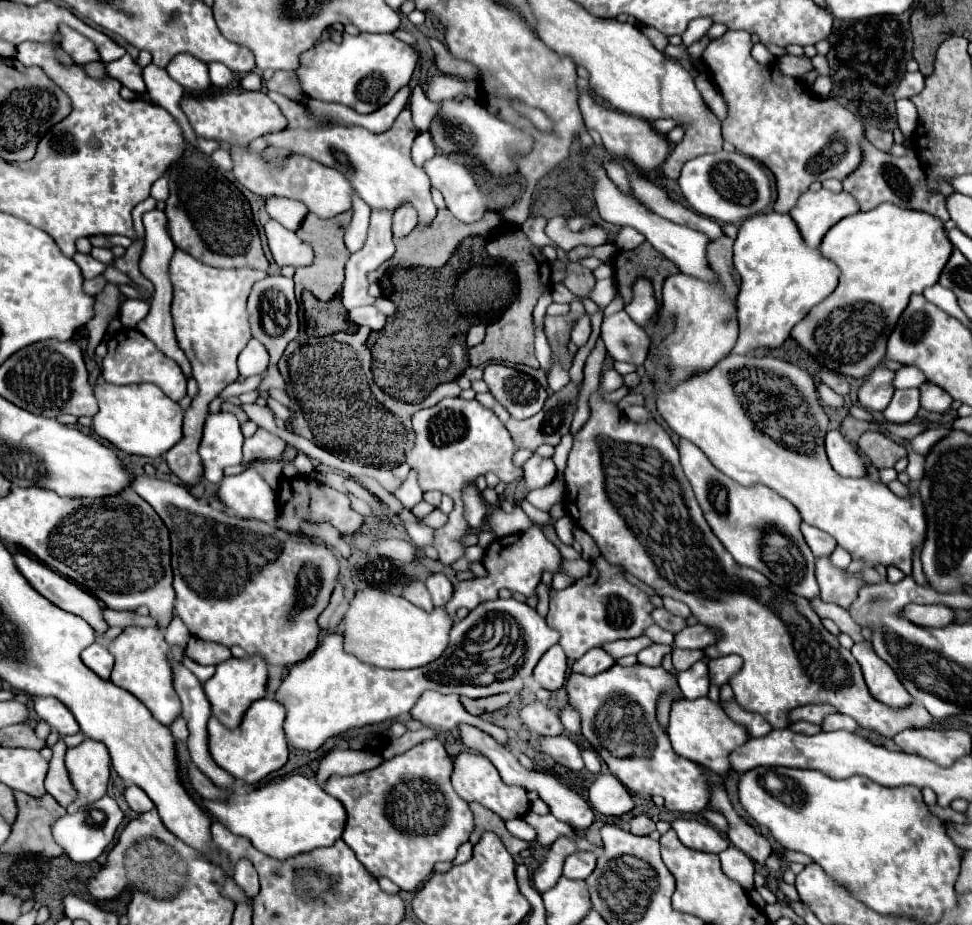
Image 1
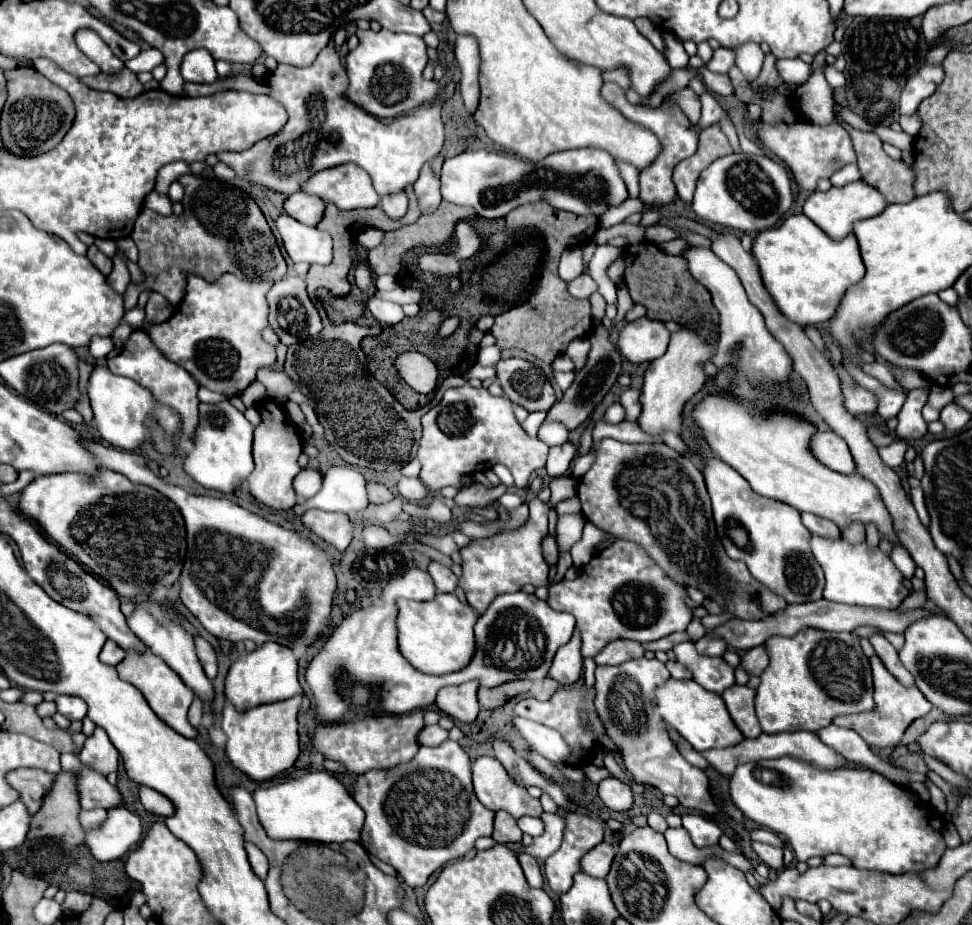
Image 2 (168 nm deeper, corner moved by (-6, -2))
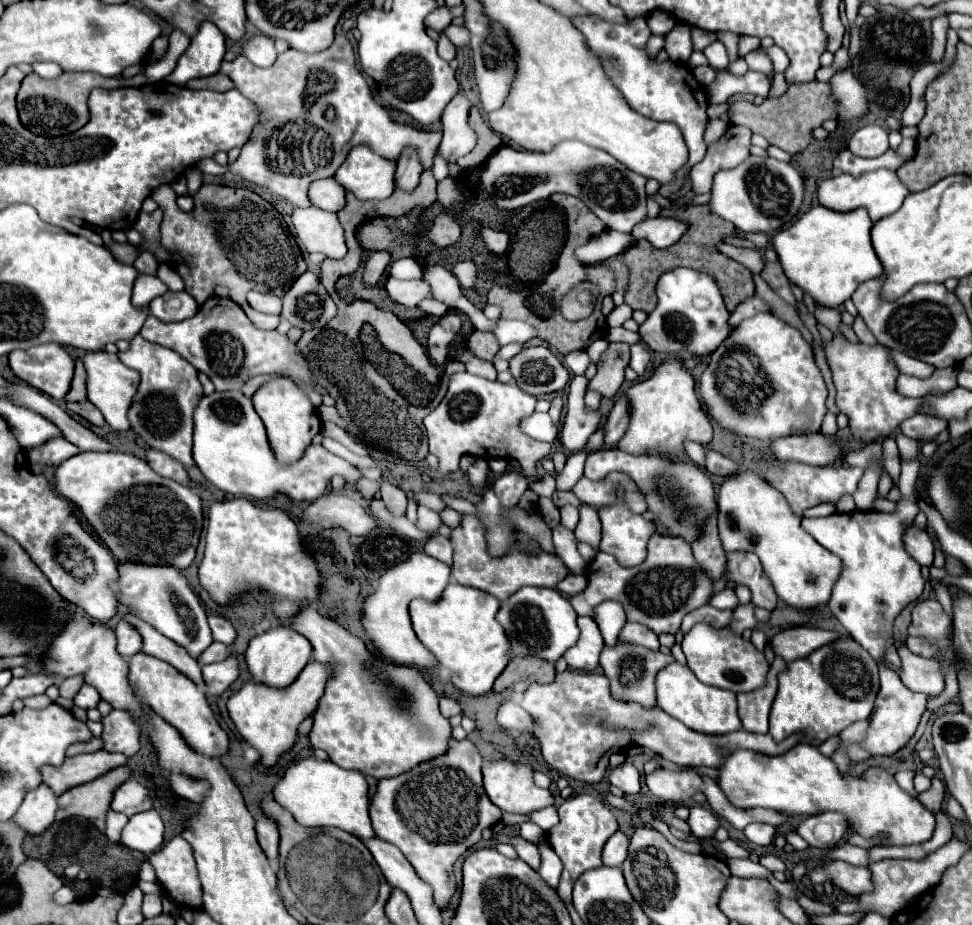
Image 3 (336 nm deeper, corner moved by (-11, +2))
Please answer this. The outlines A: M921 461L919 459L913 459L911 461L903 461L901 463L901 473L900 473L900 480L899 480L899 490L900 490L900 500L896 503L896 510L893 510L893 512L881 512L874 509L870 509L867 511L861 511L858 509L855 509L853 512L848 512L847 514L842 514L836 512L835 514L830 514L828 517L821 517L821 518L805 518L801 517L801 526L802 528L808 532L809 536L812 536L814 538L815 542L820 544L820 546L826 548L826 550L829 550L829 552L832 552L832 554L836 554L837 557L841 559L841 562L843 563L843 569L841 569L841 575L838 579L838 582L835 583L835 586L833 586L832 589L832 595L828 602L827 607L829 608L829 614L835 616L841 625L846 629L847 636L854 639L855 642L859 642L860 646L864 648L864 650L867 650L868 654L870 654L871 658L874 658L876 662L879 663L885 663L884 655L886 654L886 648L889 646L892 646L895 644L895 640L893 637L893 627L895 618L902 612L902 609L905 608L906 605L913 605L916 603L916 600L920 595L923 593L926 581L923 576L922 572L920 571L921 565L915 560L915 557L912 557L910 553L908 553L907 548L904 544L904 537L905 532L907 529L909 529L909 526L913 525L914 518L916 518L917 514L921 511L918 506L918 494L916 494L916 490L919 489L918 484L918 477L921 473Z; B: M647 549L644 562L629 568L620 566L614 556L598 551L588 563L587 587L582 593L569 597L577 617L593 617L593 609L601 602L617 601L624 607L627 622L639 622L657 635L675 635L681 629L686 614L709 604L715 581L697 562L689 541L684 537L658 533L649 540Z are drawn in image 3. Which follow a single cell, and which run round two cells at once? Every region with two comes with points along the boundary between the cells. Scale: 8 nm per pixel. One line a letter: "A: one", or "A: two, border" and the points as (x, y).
A: one
B: one

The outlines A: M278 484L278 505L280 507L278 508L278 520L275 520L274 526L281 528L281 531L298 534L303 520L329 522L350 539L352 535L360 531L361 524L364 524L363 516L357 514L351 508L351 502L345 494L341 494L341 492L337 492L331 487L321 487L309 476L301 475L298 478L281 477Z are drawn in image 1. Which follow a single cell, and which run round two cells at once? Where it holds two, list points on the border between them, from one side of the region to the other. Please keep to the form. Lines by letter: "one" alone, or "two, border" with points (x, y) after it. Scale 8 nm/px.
A: one

